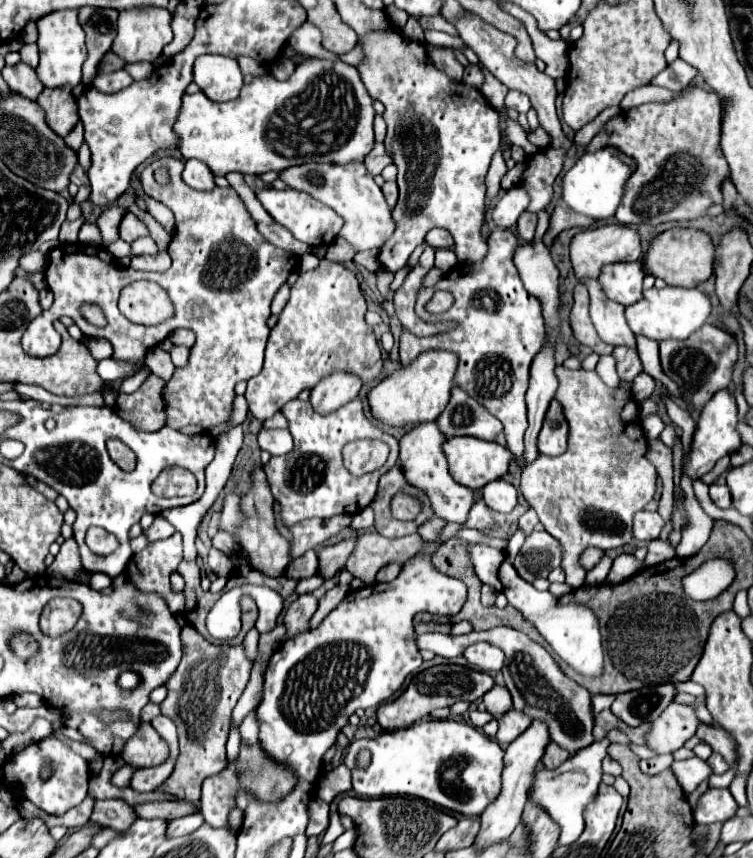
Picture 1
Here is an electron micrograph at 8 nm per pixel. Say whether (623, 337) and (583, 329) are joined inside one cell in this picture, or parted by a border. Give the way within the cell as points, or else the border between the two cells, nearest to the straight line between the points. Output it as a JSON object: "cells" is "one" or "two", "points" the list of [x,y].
{"cells":"two","points":[[582,281],[587,286],[587,291],[589,292],[589,315],[596,327],[598,336],[604,342],[615,347]]}

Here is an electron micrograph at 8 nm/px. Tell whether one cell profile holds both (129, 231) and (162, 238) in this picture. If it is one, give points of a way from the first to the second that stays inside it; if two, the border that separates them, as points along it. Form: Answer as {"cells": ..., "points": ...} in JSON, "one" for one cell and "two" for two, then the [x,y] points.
{"cells":"two","points":[[127,211],[133,212],[135,215],[137,215],[137,217],[140,220],[143,220],[145,222],[145,225],[148,227],[149,230],[149,235]]}

